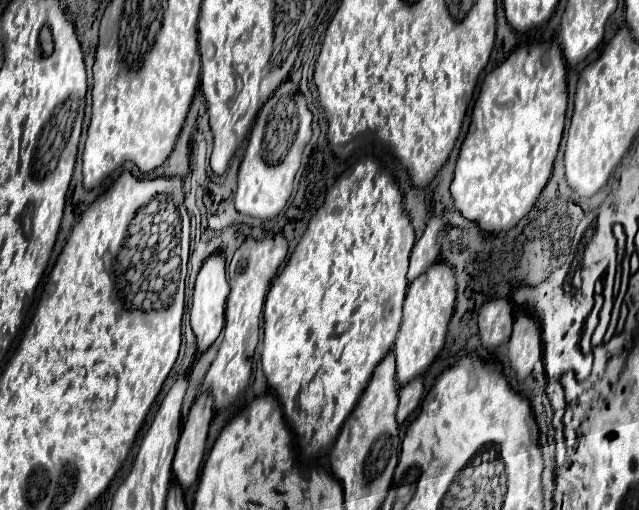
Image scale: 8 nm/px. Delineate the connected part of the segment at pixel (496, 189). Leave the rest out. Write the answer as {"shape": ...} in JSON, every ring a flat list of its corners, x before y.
{"shape":[[519,47,499,67,495,67,481,83,481,91,471,115,471,125,455,165,451,197,461,215,469,221,475,221,483,231,513,229,533,209,535,199,539,197,539,193,543,191,545,183,551,177,553,161,565,125,567,93,561,95,559,85,555,99,537,99,537,83,541,75,543,75,543,53,535,47]]}

